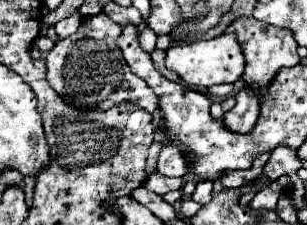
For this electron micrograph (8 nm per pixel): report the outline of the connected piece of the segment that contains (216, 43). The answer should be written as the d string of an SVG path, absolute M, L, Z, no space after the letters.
M222 33L212 39L194 43L176 43L166 51L166 67L176 71L190 87L208 89L216 83L234 83L244 73L244 55L234 33Z

